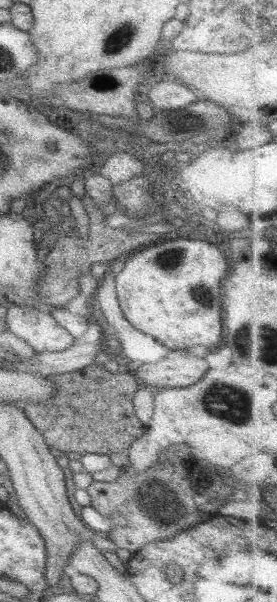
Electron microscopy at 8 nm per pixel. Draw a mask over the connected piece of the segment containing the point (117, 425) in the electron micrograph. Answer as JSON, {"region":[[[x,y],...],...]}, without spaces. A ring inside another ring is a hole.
{"region":[[[100,364],[49,375],[55,392],[49,402],[25,402],[22,407],[30,422],[41,432],[47,446],[63,453],[111,455],[125,454],[132,443],[141,436],[145,425],[137,418],[134,394],[142,388],[131,376],[129,384],[121,382],[121,372],[112,373]],[[125,384],[125,386],[119,386]]]}

